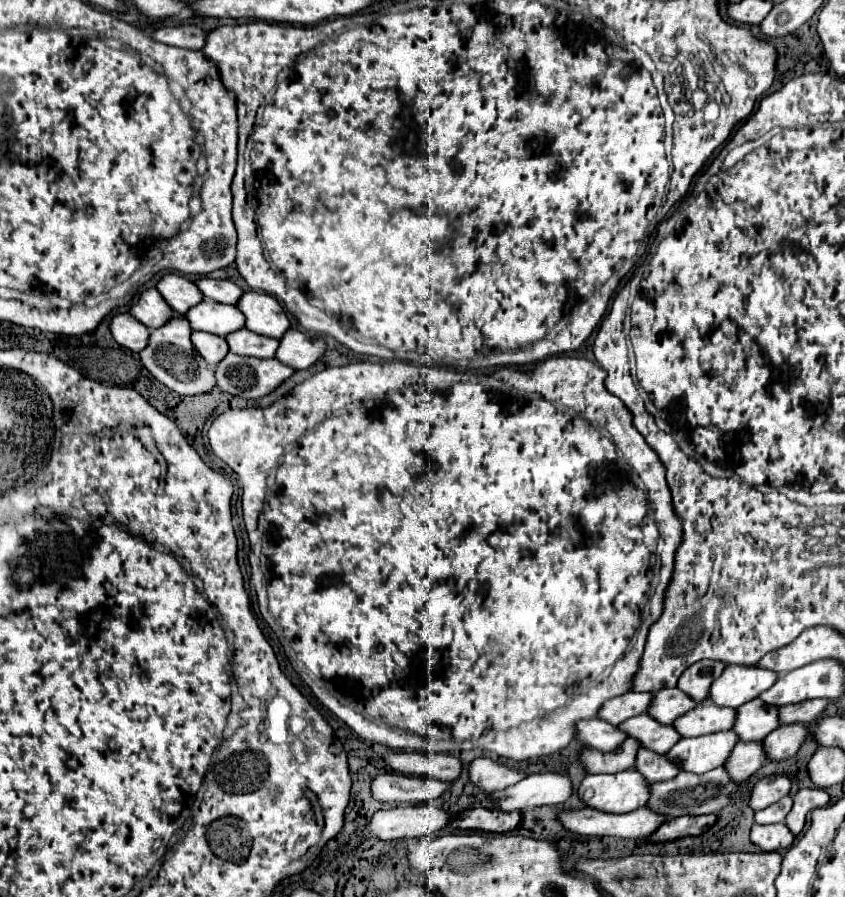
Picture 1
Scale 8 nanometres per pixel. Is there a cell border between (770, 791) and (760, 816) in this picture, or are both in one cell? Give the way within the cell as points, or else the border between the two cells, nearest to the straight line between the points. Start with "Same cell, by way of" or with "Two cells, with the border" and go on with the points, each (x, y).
Two cells, with the border (756, 812), (760, 811), (761, 809), (766, 809), (769, 805), (774, 805), (775, 803), (777, 803), (777, 801), (783, 799), (783, 797), (792, 795)

